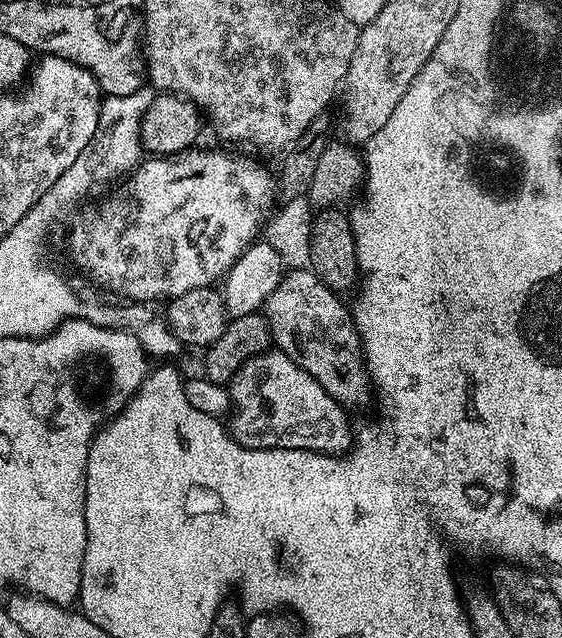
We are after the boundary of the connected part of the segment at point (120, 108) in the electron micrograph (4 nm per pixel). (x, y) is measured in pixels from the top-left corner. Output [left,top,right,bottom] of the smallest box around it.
[47,85,155,221]

